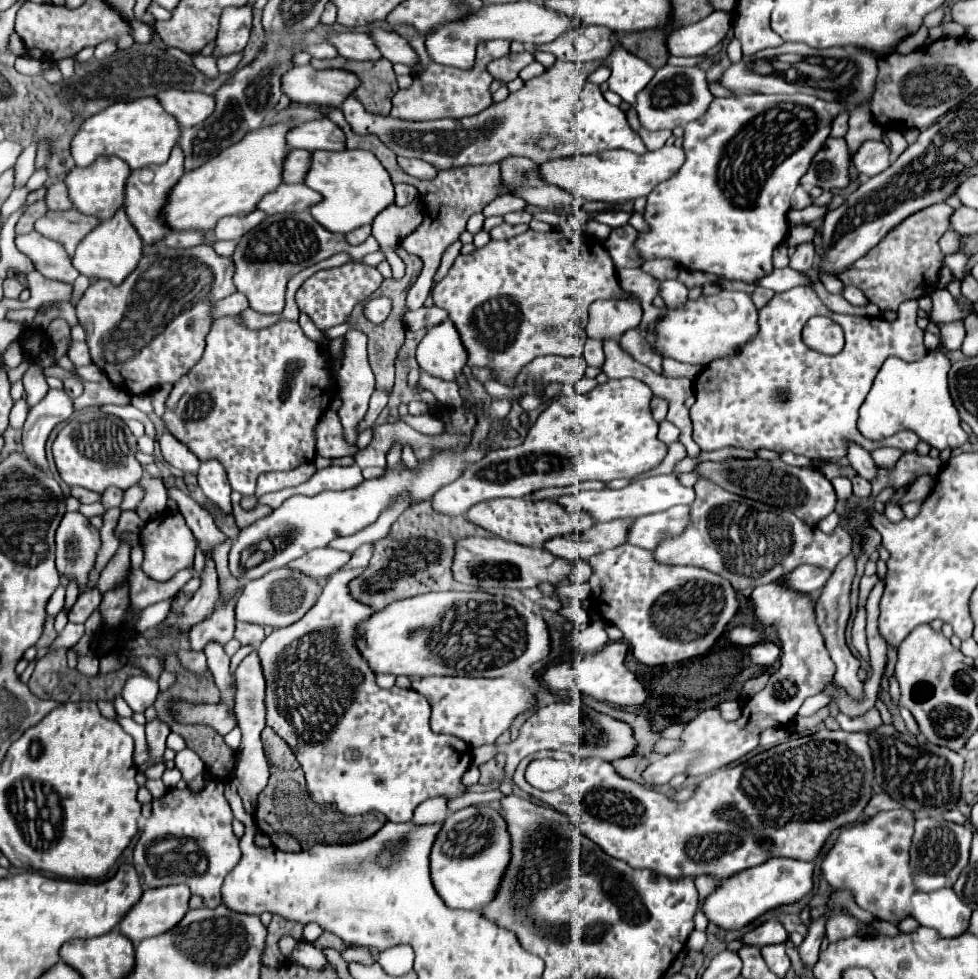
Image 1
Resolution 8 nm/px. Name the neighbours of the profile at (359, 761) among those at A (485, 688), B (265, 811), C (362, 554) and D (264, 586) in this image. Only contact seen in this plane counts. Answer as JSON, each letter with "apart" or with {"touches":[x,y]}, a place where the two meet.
{"A":{"touches":[429,719]},"B":{"touches":[306,782]},"C":{"touches":[351,568]},"D":{"touches":[302,616]}}

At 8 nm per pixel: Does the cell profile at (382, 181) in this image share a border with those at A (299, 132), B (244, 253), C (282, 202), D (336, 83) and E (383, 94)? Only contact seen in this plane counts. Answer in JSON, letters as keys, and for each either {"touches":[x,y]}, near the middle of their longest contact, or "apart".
{"A":{"touches":[327,150]},"B":{"touches":[322,226]},"C":{"touches":[314,191]},"D":"apart","E":"apart"}

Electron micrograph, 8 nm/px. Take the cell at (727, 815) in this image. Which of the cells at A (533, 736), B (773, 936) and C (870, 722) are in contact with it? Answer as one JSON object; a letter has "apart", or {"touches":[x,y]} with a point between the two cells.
{"A":{"touches":[536,752]},"B":"apart","C":{"touches":[852,731]}}

